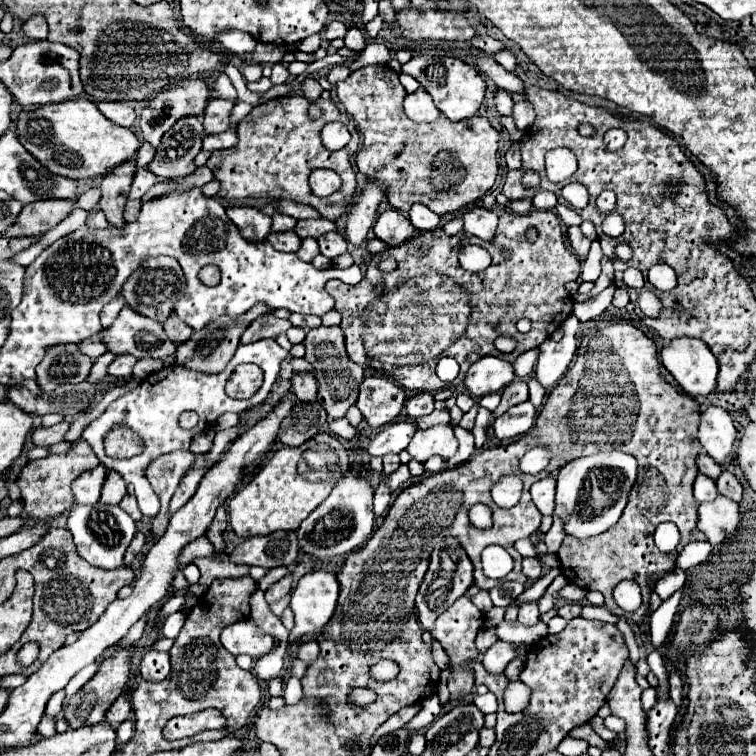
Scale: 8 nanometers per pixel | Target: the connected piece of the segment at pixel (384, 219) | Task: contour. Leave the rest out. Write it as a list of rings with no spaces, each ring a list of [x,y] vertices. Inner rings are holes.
[[[388,210],[382,212],[374,224],[374,234],[376,238],[380,238],[382,242],[386,242],[386,246],[398,246],[402,242],[408,242],[412,238],[412,234],[416,232],[416,228],[410,224],[410,220],[398,212],[398,210]]]

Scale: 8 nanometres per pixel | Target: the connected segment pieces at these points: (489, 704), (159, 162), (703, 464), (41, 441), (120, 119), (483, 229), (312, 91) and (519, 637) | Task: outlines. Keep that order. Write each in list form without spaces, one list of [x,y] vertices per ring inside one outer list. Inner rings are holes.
[[[484,694],[484,696],[472,696],[472,702],[484,712],[484,714],[490,714],[490,712],[496,712],[498,710],[498,700],[494,694]]]
[[[200,116],[180,118],[164,134],[148,170],[160,178],[186,178],[186,176],[190,176],[196,170],[194,156],[200,152],[202,136],[204,136],[204,130],[202,130]]]
[[[700,454],[700,456],[698,456],[698,460],[696,460],[696,466],[698,466],[700,474],[710,476],[712,480],[716,480],[716,478],[720,476],[720,472],[722,472],[722,466],[720,466],[720,464],[716,464],[708,454]]]
[[[62,420],[50,428],[36,428],[34,434],[32,434],[32,442],[36,446],[52,446],[52,444],[58,444],[64,440],[66,432],[70,430],[70,422]]]
[[[98,102],[96,104],[98,110],[108,118],[112,120],[114,124],[118,126],[126,126],[130,128],[134,124],[134,110],[130,108],[128,102]]]
[[[472,208],[464,212],[464,232],[466,234],[472,234],[484,240],[492,240],[496,226],[498,226],[498,216],[492,210]]]
[[[306,76],[302,82],[302,94],[310,100],[316,100],[322,94],[322,86],[314,76]]]
[[[542,621],[532,627],[522,626],[520,622],[512,622],[512,624],[500,622],[496,626],[496,634],[498,634],[500,640],[508,643],[527,643],[531,645],[548,635],[548,627]]]

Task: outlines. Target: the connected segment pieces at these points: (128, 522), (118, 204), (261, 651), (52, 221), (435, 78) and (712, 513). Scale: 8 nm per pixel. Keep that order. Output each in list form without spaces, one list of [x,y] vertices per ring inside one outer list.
[[[74,506],[68,516],[68,530],[74,536],[78,554],[96,568],[116,570],[124,566],[124,554],[134,534],[138,532],[136,522],[120,506]]]
[[[124,162],[122,166],[114,168],[110,174],[104,176],[102,180],[102,198],[98,202],[100,210],[106,214],[106,220],[114,228],[122,228],[126,224],[124,220],[124,206],[128,202],[128,192],[132,184],[136,164],[134,162]]]
[[[250,618],[236,622],[232,626],[226,626],[226,630],[222,630],[222,646],[238,656],[238,654],[248,654],[254,660],[258,660],[260,656],[268,654],[274,648],[274,638],[264,634],[262,630],[258,630]]]
[[[38,200],[22,208],[22,214],[6,236],[42,236],[58,222],[62,222],[76,208],[76,200]]]
[[[420,54],[420,56],[414,56],[410,62],[406,62],[402,66],[402,72],[414,76],[420,82],[420,86],[432,96],[436,108],[452,122],[472,118],[484,100],[486,84],[482,80],[482,76],[478,74],[478,70],[474,66],[470,66],[458,58]]]
[[[718,496],[712,502],[702,502],[698,508],[698,530],[706,534],[706,540],[712,546],[718,546],[724,538],[732,536],[738,522],[738,502],[726,496]]]

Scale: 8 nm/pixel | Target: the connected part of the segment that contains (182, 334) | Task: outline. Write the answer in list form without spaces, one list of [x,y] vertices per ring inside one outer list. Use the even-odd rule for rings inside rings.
[[[172,314],[172,316],[164,322],[164,332],[166,332],[166,336],[168,336],[174,344],[182,344],[182,342],[190,340],[190,336],[192,336],[194,330],[190,330],[190,326],[186,326],[182,320],[178,320],[178,318]]]

